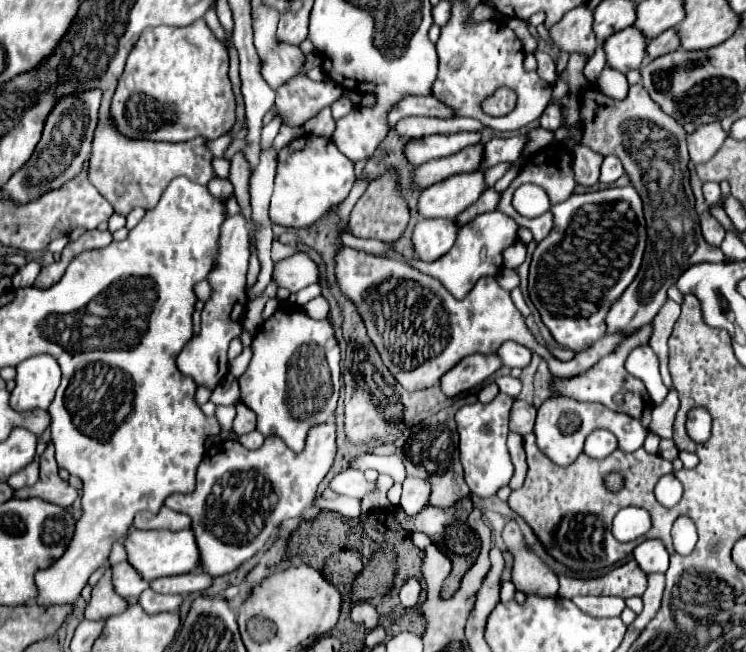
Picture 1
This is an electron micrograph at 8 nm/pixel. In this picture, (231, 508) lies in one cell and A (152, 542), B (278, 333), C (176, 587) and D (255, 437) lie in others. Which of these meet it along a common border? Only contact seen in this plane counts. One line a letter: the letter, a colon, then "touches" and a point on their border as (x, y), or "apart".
A: touches (196, 547)
B: touches (305, 437)
C: touches (207, 573)
D: touches (251, 448)

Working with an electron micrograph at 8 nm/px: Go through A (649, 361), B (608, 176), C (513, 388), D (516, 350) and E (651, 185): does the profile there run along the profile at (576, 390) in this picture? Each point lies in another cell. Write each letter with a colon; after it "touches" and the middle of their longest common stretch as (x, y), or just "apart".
A: touches (638, 377)
B: apart
C: apart
D: apart
E: touches (639, 329)

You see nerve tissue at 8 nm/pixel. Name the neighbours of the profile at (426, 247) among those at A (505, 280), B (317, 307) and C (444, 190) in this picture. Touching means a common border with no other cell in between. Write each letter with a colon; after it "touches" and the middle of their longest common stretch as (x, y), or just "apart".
A: apart
B: apart
C: touches (438, 218)

